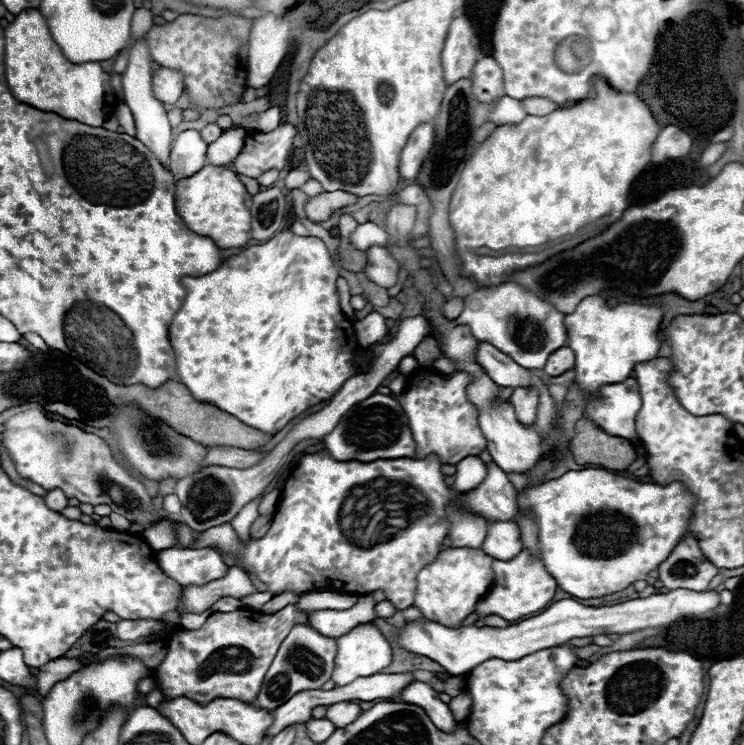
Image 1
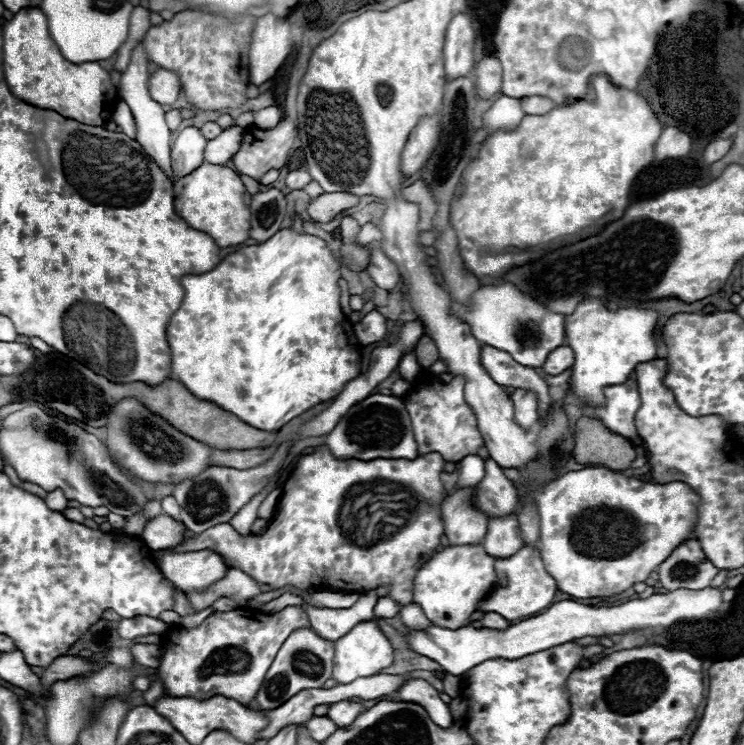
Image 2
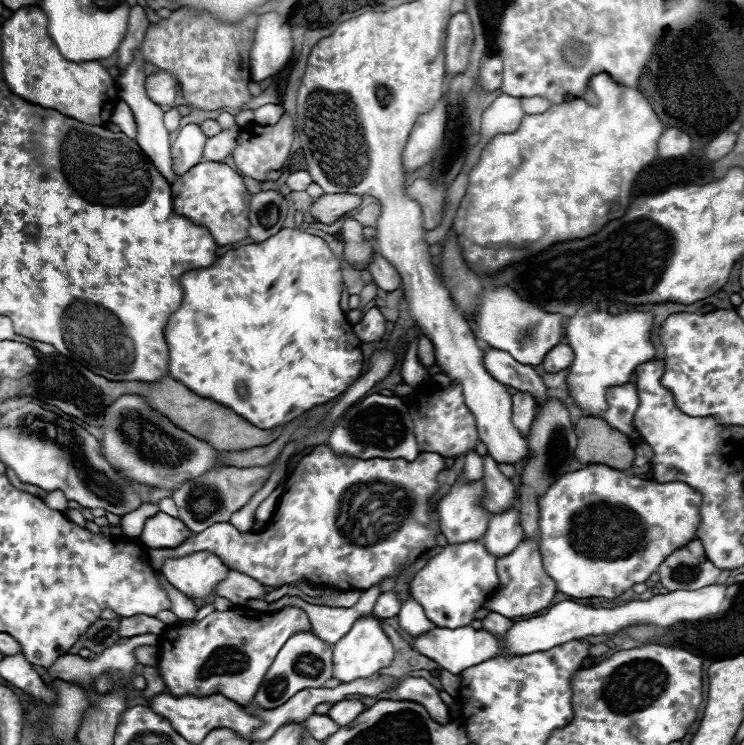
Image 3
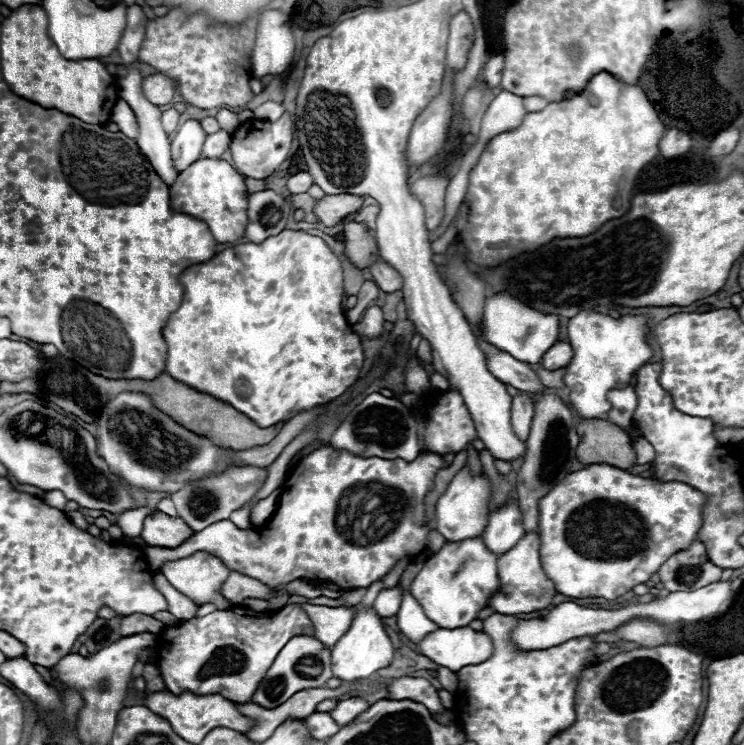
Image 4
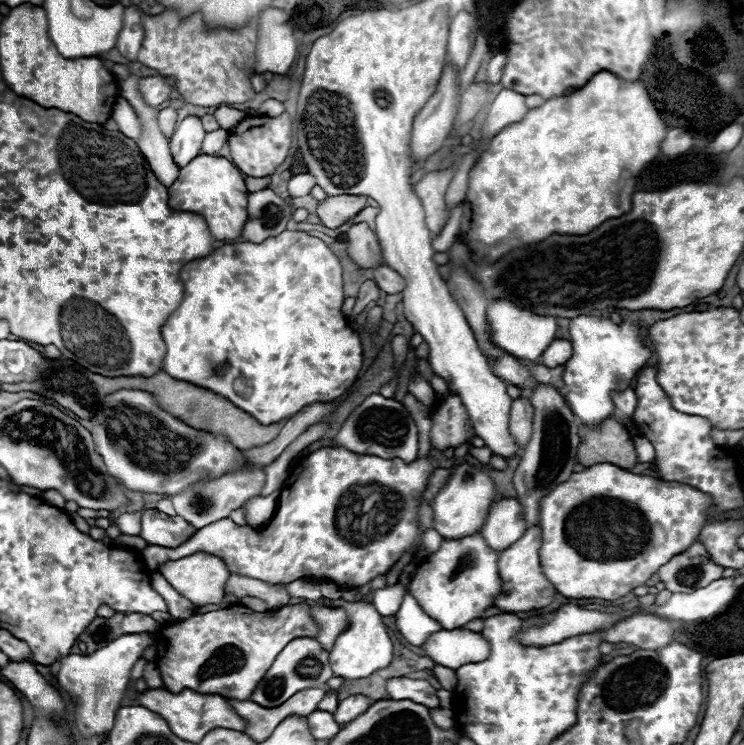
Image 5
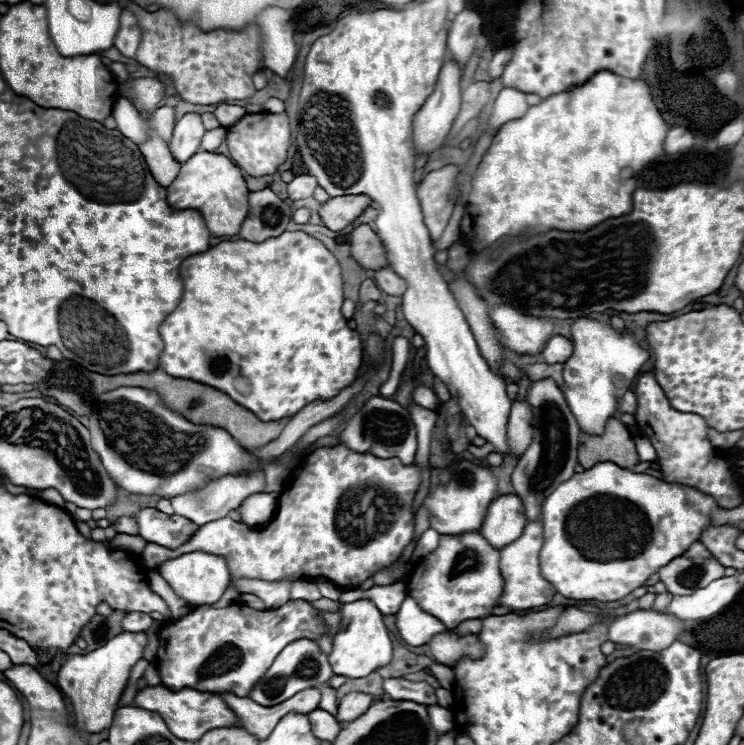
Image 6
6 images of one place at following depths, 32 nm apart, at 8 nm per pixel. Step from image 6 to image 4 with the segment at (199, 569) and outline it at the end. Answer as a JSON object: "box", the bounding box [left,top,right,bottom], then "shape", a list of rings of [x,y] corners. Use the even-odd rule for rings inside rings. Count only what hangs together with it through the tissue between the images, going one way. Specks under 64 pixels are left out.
{"box":[160,552,232,608],"shape":[[[196,552],[180,560],[168,560],[160,570],[166,580],[194,604],[216,604],[218,608],[230,608],[232,604],[220,594],[220,586],[226,582],[230,570],[224,562],[208,552]]]}

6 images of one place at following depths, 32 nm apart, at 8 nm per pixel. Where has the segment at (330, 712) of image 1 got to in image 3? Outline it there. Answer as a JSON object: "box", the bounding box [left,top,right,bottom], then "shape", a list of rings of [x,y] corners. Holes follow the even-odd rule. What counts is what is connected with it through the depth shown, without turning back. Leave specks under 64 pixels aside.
{"box":[328,700,366,726],"shape":[[[340,700],[332,706],[328,716],[332,716],[332,720],[336,720],[338,726],[348,726],[364,710],[366,710],[366,706],[364,706],[362,700]]]}

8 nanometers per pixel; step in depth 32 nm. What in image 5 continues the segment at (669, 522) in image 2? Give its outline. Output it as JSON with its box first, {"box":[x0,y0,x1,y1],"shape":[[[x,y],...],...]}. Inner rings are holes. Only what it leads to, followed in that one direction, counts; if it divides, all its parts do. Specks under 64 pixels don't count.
{"box":[540,462,712,600],"shape":[[[610,462],[594,464],[582,472],[574,472],[540,502],[542,572],[558,594],[566,598],[618,600],[636,586],[642,586],[660,566],[698,540],[698,534],[710,516],[710,506],[712,498],[692,486],[668,484],[652,476],[632,474]]]}

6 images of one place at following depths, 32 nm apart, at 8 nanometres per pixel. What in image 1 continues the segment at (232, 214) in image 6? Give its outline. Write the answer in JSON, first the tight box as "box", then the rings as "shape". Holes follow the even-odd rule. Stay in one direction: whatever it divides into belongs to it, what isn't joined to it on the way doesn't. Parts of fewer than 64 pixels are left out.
{"box":[176,164,252,248],"shape":[[[206,164],[196,174],[176,182],[176,212],[180,214],[180,218],[194,232],[210,236],[220,248],[238,248],[250,240],[250,200],[252,200],[252,196],[246,192],[238,174],[226,166]]]}

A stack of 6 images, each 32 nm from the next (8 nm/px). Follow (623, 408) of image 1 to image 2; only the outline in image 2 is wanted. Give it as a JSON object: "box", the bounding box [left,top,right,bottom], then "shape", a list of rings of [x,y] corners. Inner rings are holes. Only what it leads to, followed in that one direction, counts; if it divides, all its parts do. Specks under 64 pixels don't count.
{"box":[592,380,640,440],"shape":[[[628,380],[624,384],[608,386],[604,388],[604,396],[606,396],[606,408],[598,408],[592,416],[602,420],[608,430],[632,440],[636,436],[634,414],[640,408],[636,382]]]}

